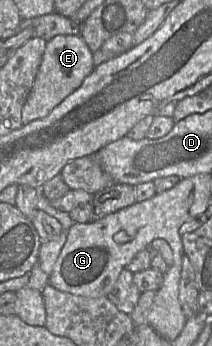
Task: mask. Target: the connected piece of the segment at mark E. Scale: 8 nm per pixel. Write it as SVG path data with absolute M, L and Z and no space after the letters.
M57 35L48 41L33 86L21 110L22 124L46 117L81 85L94 67L93 53L80 35Z

